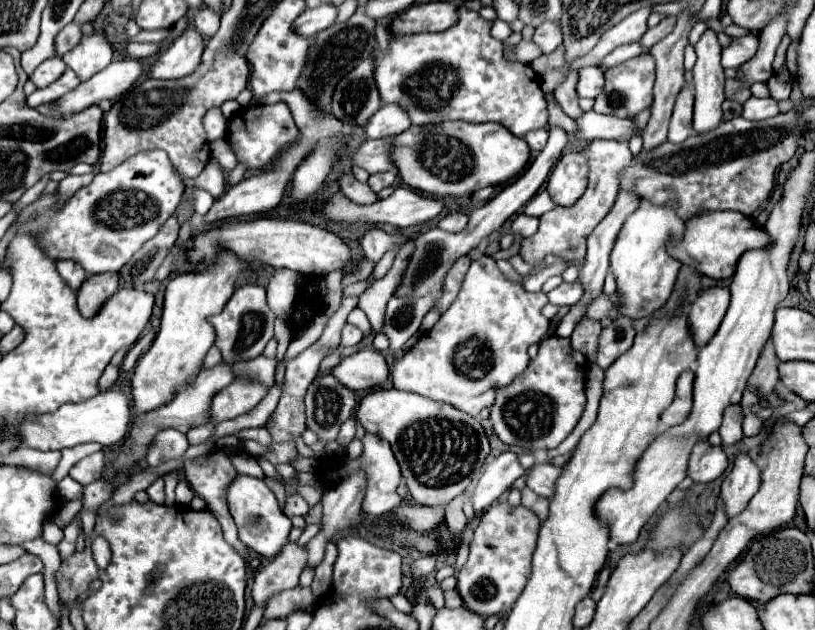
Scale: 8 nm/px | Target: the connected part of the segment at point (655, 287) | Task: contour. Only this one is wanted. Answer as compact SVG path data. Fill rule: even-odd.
M641 200L639 208L625 220L615 246L609 256L611 272L617 280L617 300L607 296L599 296L593 304L589 304L586 317L601 320L601 318L649 318L653 312L665 306L669 300L677 272L681 268L679 260L673 260L667 254L669 240L681 240L685 230L685 222L677 218L673 206L653 206L651 202Z

